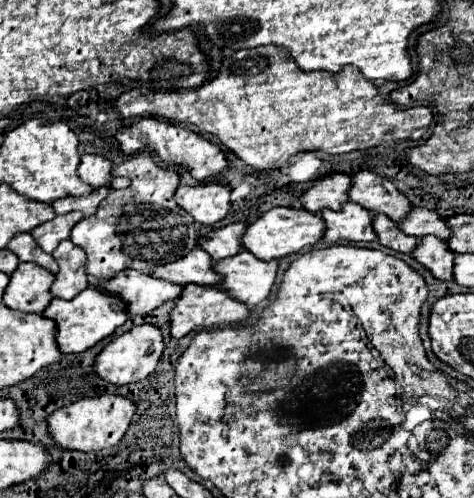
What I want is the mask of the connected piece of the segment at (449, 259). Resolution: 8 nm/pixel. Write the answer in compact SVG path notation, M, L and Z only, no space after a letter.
M434 235L420 239L420 243L412 255L424 267L428 267L436 279L440 279L440 281L454 279L454 253L444 239L438 239Z

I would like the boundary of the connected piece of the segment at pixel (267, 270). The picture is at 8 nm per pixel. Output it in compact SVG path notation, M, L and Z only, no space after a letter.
M240 251L236 257L228 257L216 263L216 271L224 275L222 287L240 299L248 307L256 307L268 299L276 281L280 261L262 261L248 251Z

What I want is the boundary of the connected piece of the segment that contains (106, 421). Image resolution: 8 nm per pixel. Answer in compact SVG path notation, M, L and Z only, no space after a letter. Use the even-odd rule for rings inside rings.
M98 395L90 399L80 399L72 405L66 405L54 411L48 417L48 429L54 441L64 449L78 451L102 451L114 447L126 433L132 417L136 413L136 405L122 395Z

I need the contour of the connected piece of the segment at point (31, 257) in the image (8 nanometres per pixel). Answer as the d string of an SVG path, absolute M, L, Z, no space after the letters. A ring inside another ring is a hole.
M18 233L10 243L8 243L8 249L18 255L20 261L32 261L44 269L48 269L50 273L56 273L58 271L58 263L54 261L52 255L44 253L38 243L34 241L34 237L30 233Z

